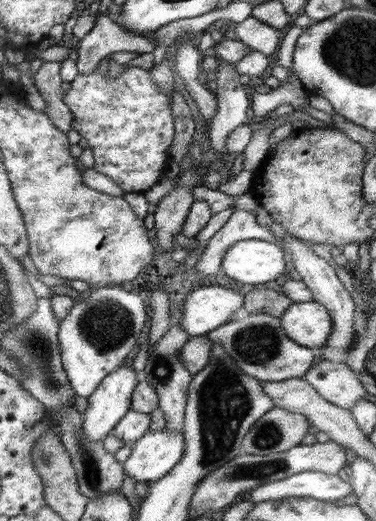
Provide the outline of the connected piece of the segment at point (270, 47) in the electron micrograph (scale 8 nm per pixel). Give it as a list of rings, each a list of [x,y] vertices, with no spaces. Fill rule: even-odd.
[[[249,16],[235,28],[237,40],[267,57],[277,51],[283,32]]]

